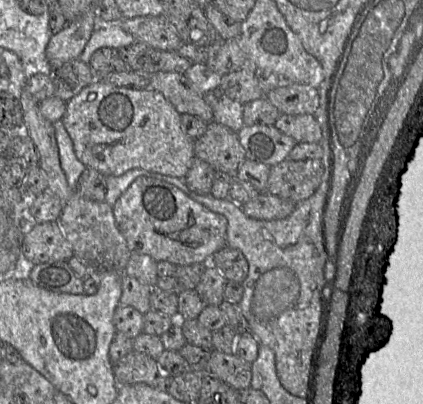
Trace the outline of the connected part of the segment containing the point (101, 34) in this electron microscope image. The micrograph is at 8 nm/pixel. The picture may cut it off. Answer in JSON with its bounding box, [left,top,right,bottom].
[78,23,136,63]

